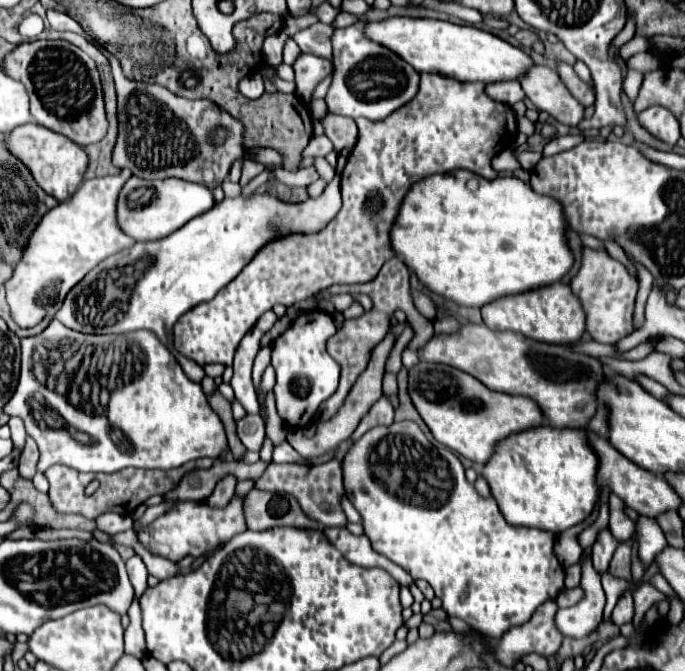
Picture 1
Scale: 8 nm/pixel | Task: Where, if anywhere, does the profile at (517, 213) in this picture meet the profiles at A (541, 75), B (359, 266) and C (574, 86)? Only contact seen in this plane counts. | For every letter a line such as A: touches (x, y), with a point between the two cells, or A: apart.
A: apart
B: touches (423, 179)
C: apart

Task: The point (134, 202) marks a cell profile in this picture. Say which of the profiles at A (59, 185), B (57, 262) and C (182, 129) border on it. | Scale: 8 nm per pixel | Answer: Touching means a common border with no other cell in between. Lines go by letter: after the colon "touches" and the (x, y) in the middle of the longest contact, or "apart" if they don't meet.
A: apart
B: touches (115, 213)
C: touches (174, 177)

